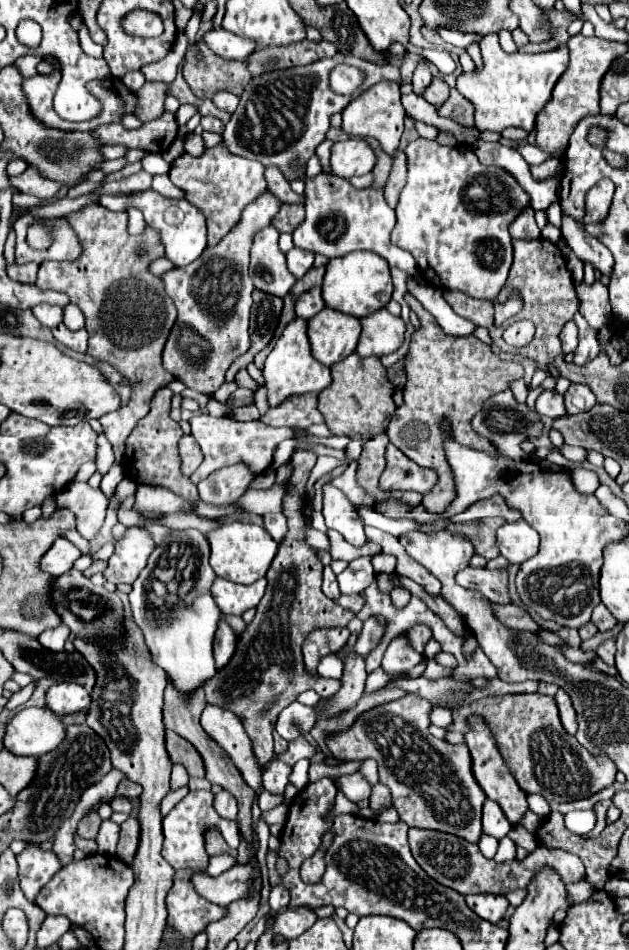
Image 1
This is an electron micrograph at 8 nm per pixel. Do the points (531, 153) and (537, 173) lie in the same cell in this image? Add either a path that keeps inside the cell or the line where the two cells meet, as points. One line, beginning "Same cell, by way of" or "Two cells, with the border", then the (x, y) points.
Two cells, with the border (529, 166), (540, 165), (544, 163), (546, 160), (552, 159), (556, 156)

